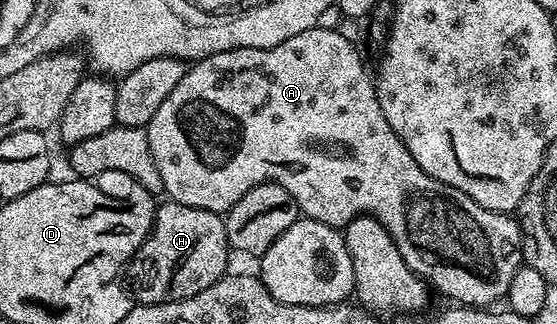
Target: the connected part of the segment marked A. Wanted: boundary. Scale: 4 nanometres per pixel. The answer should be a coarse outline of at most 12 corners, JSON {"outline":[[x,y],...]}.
{"outline":[[316,27],[194,62],[145,126],[163,193],[277,183],[375,217],[463,307],[514,216],[421,171],[355,45]]}

